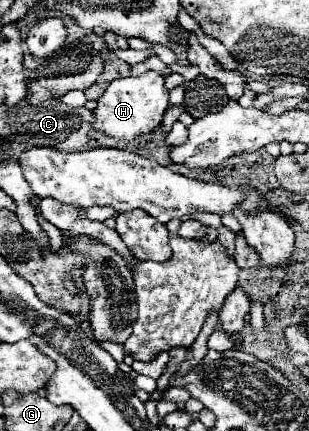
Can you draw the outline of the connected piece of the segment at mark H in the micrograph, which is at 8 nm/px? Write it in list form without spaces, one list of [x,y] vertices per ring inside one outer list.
[[[147,70],[141,76],[117,78],[117,80],[109,82],[107,90],[97,100],[97,108],[93,110],[97,120],[93,122],[93,128],[105,132],[107,136],[133,140],[141,134],[151,132],[153,128],[157,128],[161,124],[167,108],[169,108],[169,92],[165,90],[165,78],[159,72]]]

